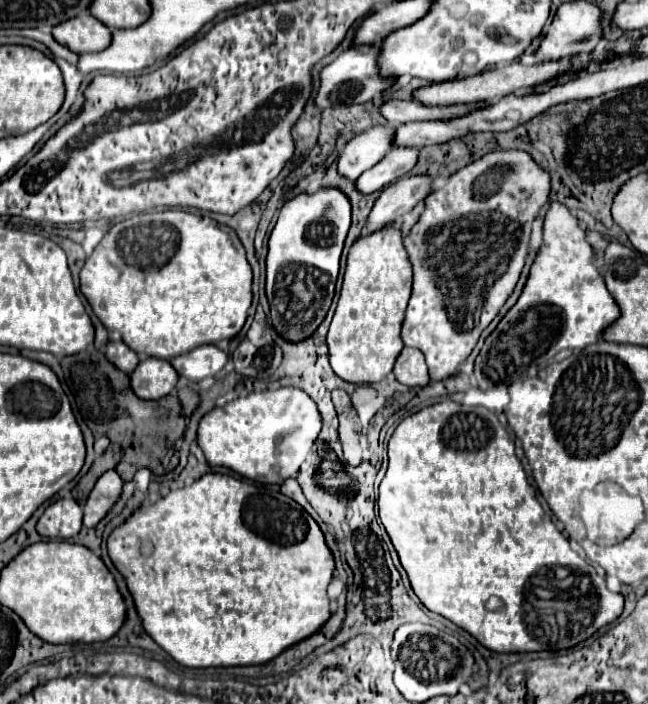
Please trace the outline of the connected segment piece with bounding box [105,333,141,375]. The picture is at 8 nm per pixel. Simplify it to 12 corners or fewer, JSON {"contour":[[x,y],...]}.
{"contour":[[109,333],[107,359],[127,375],[139,365],[119,333]]}

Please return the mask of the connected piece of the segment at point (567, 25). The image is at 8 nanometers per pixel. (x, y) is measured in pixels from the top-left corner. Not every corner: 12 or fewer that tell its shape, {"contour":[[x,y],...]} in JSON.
{"contour":[[561,5],[535,57],[585,55],[601,43],[601,11]]}

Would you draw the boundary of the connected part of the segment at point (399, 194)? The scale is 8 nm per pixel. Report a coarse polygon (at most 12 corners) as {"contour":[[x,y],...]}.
{"contour":[[403,177],[375,201],[367,231],[389,227],[427,197],[431,177]]}

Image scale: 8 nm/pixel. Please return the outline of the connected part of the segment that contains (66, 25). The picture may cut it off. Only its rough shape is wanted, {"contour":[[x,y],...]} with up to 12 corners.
{"contour":[[93,15],[53,27],[53,37],[75,53],[111,45],[111,29]]}

